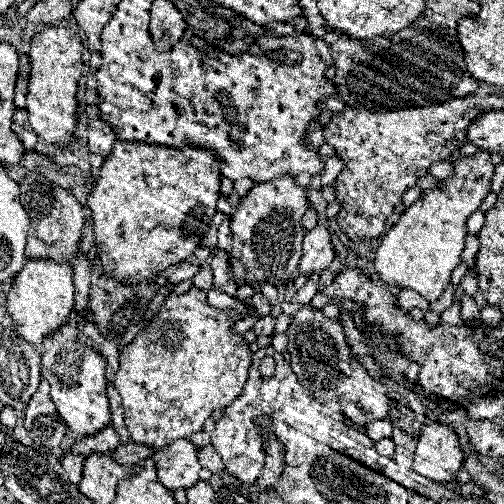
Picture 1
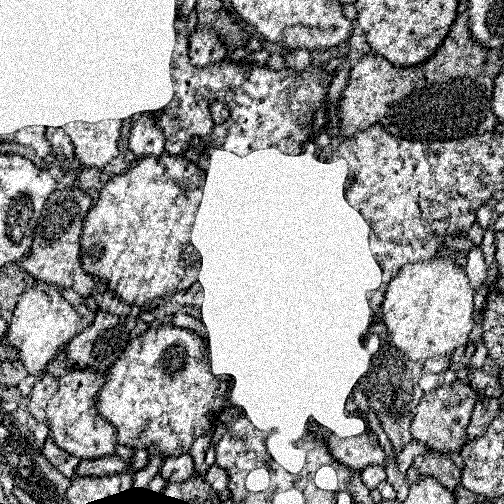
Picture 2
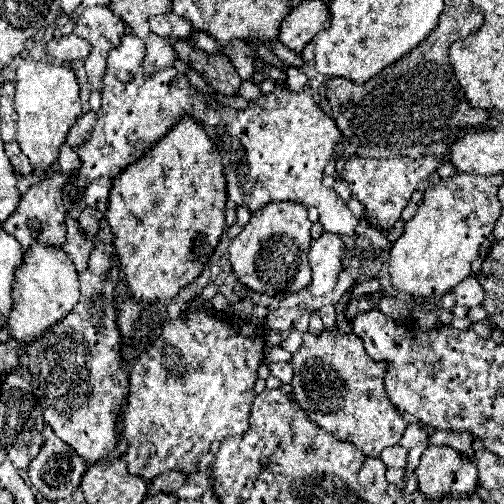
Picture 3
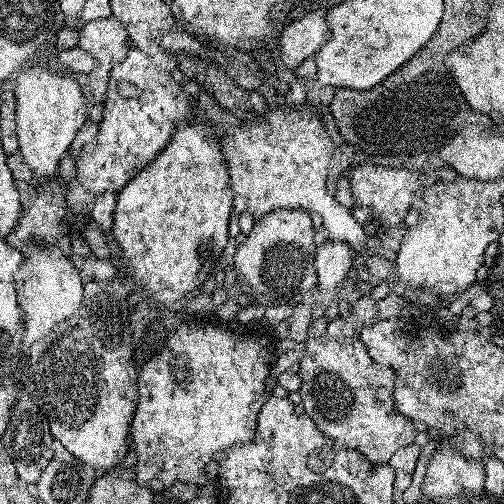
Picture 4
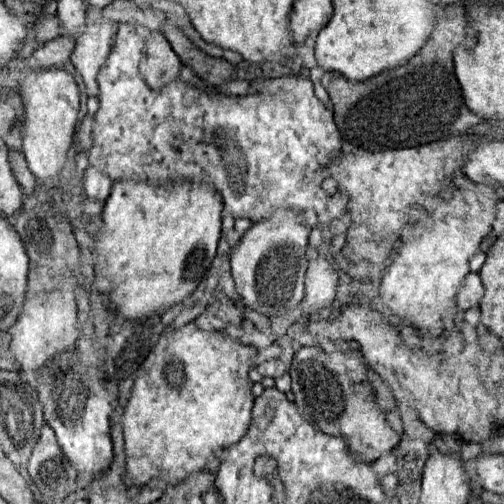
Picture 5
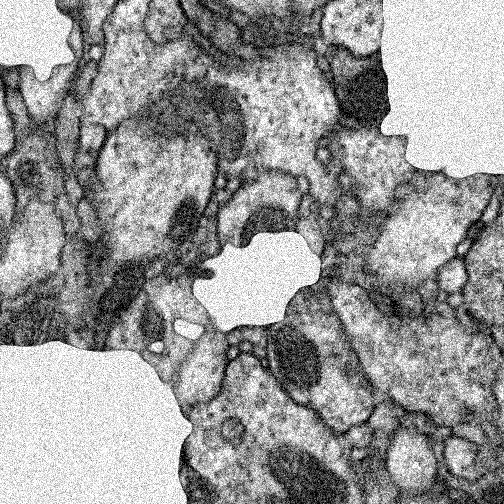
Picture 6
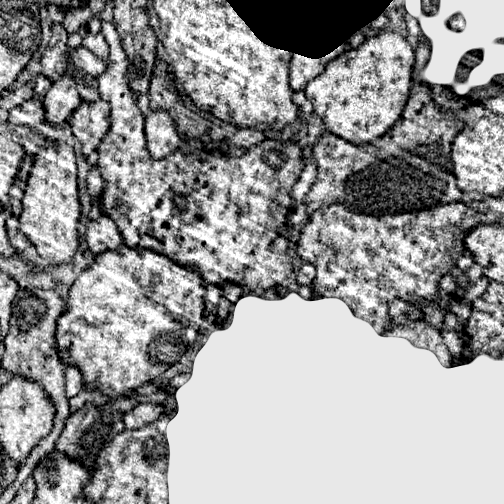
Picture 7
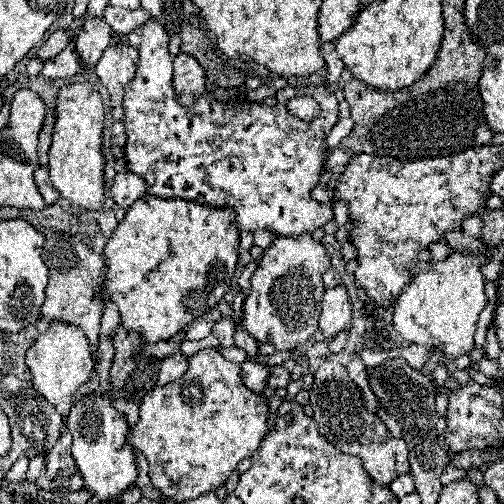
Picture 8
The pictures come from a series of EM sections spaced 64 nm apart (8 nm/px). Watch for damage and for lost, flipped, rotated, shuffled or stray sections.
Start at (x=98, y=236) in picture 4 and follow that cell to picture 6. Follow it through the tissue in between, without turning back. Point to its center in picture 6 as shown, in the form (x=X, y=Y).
(x=82, y=160)

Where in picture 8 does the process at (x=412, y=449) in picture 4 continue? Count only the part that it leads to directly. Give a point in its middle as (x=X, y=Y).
(x=402, y=487)

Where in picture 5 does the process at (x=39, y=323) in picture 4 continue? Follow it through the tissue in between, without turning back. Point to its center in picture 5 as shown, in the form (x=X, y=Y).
(x=49, y=325)

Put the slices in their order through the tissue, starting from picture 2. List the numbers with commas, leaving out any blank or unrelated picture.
2, 7, 8, 1, 5, 6, 3, 4

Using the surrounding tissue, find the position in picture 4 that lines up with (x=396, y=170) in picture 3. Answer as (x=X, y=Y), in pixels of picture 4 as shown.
(x=400, y=179)

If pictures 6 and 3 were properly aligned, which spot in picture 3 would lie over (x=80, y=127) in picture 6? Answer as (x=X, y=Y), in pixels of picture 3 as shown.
(x=84, y=179)

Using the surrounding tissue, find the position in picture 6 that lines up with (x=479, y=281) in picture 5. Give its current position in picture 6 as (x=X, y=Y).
(x=463, y=266)

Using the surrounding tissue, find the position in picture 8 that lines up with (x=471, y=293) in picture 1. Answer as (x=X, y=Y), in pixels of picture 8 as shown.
(x=493, y=343)

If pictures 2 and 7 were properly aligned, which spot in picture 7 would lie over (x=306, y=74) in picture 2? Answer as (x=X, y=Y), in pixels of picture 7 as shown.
(x=262, y=158)

